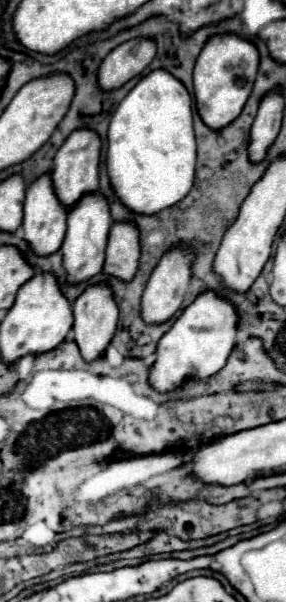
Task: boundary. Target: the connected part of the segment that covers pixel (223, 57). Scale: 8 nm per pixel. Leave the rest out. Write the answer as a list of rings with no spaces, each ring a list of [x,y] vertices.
[[[217,35],[207,41],[193,71],[193,85],[197,113],[209,129],[223,129],[239,117],[253,89],[257,67],[259,53],[253,43],[243,41],[237,35]]]

